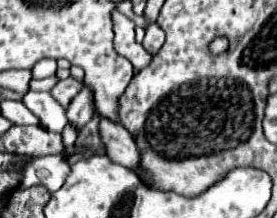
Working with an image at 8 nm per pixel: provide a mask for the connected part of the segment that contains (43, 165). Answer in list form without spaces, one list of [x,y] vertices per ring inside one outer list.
[[[62,154],[44,156],[44,158],[34,160],[32,164],[26,166],[24,180],[22,180],[20,186],[30,188],[38,182],[48,182],[48,190],[56,192],[58,188],[62,188],[68,174],[70,174],[70,166],[68,166],[68,161]]]

